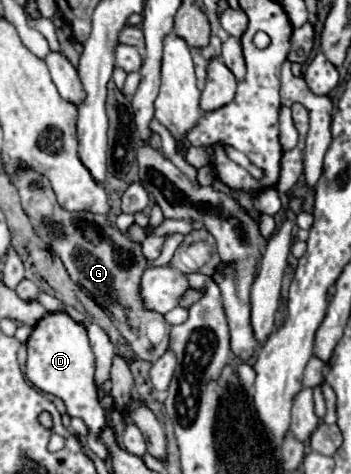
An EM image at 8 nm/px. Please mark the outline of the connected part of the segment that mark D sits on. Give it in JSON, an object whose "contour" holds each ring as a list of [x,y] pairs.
{"contour":[[[48,313],[34,325],[28,339],[28,363],[26,377],[44,393],[56,395],[64,401],[70,417],[80,417],[88,427],[88,447],[100,457],[108,457],[106,445],[100,441],[100,433],[106,427],[106,415],[98,401],[98,387],[94,383],[94,353],[86,335],[86,329],[72,321],[66,313]]]}

